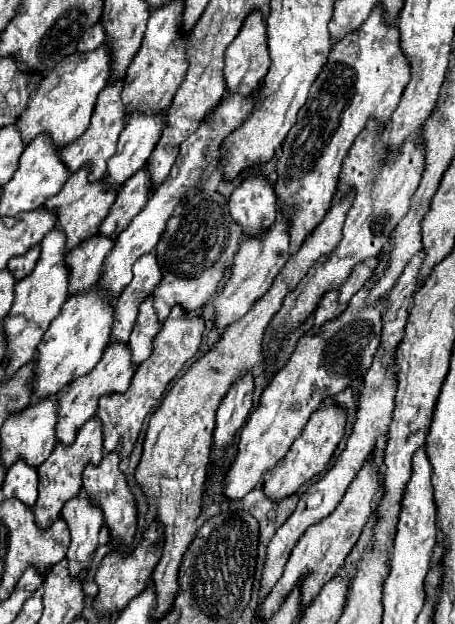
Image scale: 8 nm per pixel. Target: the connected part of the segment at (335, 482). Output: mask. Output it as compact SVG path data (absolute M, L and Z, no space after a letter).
M376 353L372 367L368 369L368 373L364 375L364 381L368 381L368 385L372 385L372 393L364 393L364 397L360 397L360 405L358 405L358 413L356 413L356 421L354 421L354 429L352 435L348 437L346 449L342 451L342 455L336 459L334 467L316 483L310 485L308 491L300 497L296 511L286 519L286 523L276 531L276 535L272 537L272 541L266 547L266 559L264 559L264 567L262 567L262 577L260 577L260 589L258 589L258 597L260 597L260 605L264 603L264 599L270 595L272 587L278 583L278 579L282 577L284 565L290 557L292 547L298 543L298 539L304 535L304 531L310 525L316 525L318 521L322 521L324 517L328 517L336 505L340 503L340 499L344 497L348 485L352 483L352 479L356 477L358 469L362 469L364 461L368 459L368 455L374 451L376 445L376 437L378 435L386 435L388 433L388 419L392 419L392 401L394 401L394 387L396 387L396 367L392 369L384 369L380 365L380 353Z

